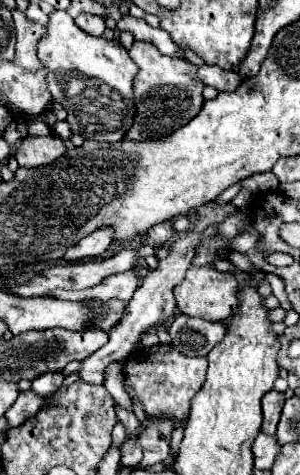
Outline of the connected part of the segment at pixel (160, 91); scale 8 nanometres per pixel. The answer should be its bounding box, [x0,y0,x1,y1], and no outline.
[126,41,204,141]

